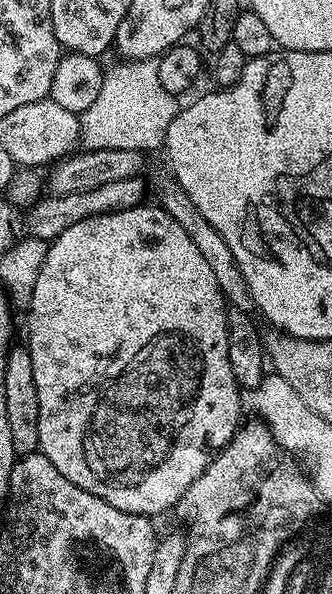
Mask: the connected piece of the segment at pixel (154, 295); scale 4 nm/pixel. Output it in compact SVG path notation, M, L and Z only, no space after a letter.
M143 203L131 209L96 215L92 219L80 219L80 223L68 227L68 231L47 244L40 275L36 275L36 287L32 287L24 338L32 355L32 375L36 375L36 396L40 399L39 450L50 460L52 467L56 467L56 471L76 487L112 503L112 507L120 511L139 515L173 510L184 491L192 487L213 457L234 438L242 409L244 413L240 387L232 375L232 363L228 359L230 332L226 322L226 296L220 291L212 267L208 267L204 255L200 255L188 231L184 231L172 215L151 205Z

